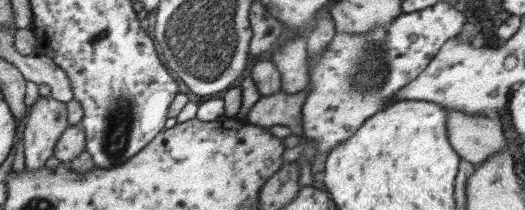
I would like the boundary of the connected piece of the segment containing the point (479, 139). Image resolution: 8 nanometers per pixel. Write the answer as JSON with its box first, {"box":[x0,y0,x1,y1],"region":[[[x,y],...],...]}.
{"box":[445,107,506,166],"region":[[[450,107],[445,109],[445,132],[454,152],[474,166],[495,152],[506,148],[498,118],[488,115],[465,115]]]}

